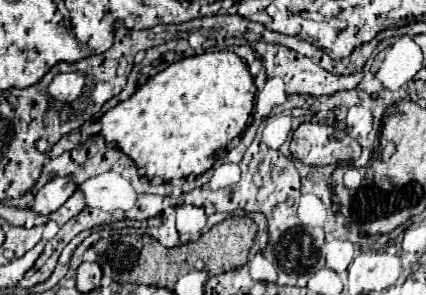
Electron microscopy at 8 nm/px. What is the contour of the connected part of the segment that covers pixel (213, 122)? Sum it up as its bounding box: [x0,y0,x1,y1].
[102,52,256,180]

